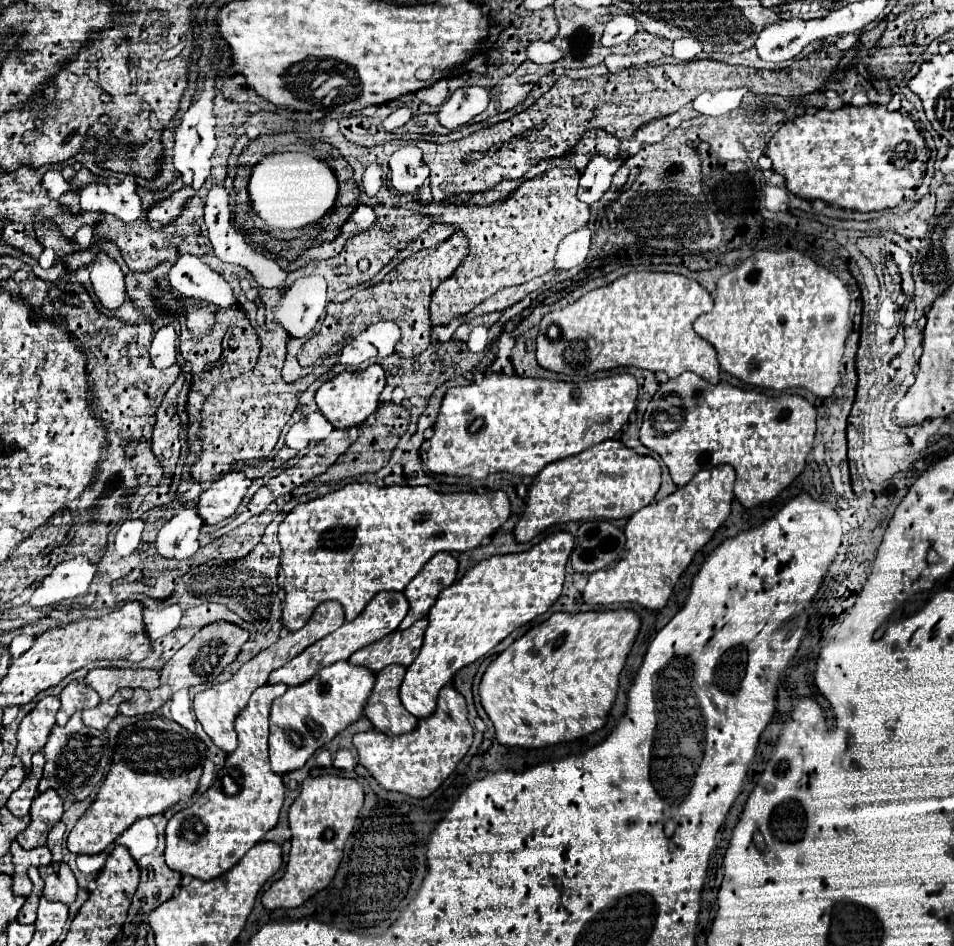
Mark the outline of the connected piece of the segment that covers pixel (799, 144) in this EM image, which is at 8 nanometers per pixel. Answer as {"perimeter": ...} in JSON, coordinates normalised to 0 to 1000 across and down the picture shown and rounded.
{"perimeter":[[[908,110],[904,114],[897,114],[897,112],[883,112],[878,116],[857,116],[855,121],[843,121],[843,123],[836,123],[836,125],[830,125],[826,129],[822,129],[813,142],[809,144],[809,148],[805,150],[805,159],[803,159],[803,165],[809,169],[809,180],[820,184],[822,190],[824,190],[824,199],[839,207],[839,209],[845,209],[845,211],[862,211],[866,216],[876,216],[881,220],[893,220],[893,222],[899,222],[899,224],[916,224],[916,222],[927,222],[927,220],[937,220],[945,209],[948,209],[948,203],[952,199],[960,199],[962,192],[966,190],[969,182],[971,182],[971,171],[973,171],[973,159],[971,159],[971,150],[969,146],[964,144],[962,135],[958,133],[956,125],[950,123],[950,121],[943,121],[943,118],[933,118],[929,116],[929,112],[918,112],[918,110]]]}

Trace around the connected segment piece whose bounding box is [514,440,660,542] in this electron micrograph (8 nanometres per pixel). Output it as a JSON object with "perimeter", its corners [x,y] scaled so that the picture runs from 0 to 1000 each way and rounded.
{"perimeter":[[[635,465],[618,476],[604,480],[602,484],[593,484],[589,488],[579,488],[572,493],[558,510],[553,518],[551,541],[539,558],[539,569],[543,573],[553,573],[568,560],[581,554],[602,552],[602,550],[648,550],[660,548],[671,537],[679,535],[692,516],[692,490],[681,482],[671,482],[665,476],[656,474],[650,465]]]}

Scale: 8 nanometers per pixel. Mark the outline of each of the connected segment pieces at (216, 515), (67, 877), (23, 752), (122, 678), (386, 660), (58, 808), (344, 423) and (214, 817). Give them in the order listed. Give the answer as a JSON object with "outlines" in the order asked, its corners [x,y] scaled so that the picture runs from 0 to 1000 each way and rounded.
{"outlines":[[[[239,499],[231,507],[222,510],[222,514],[214,518],[208,529],[208,541],[212,550],[220,556],[226,556],[233,550],[241,548],[252,535],[262,512],[264,507],[254,499]]],[[[65,911],[63,920],[57,922],[55,915],[42,915],[42,926],[46,930],[46,947],[52,953],[75,956],[80,951],[82,934],[75,920]]],[[[46,736],[38,748],[21,763],[19,770],[19,789],[17,799],[23,803],[25,814],[31,814],[34,797],[42,795],[59,765],[59,753],[63,748],[63,740],[59,736]]],[[[99,706],[92,710],[90,725],[99,727],[107,740],[117,738],[128,727],[161,729],[168,725],[166,708],[126,708],[126,706]]],[[[438,655],[428,666],[413,666],[411,670],[403,672],[400,677],[375,687],[371,693],[367,693],[367,702],[382,704],[390,710],[398,710],[400,706],[409,702],[421,702],[430,704],[434,696],[438,693],[442,685],[444,666],[449,662],[449,655]]],[[[57,835],[40,839],[31,854],[31,873],[19,882],[19,892],[25,899],[34,899],[48,892],[48,882],[65,865],[65,844]]],[[[390,385],[377,393],[361,391],[335,408],[335,412],[331,414],[331,427],[350,452],[363,455],[363,452],[379,448],[382,444],[392,440],[392,436],[396,431],[396,421],[398,421],[398,414],[403,412],[403,408],[405,408],[405,397],[403,397],[403,389],[398,385]]],[[[300,723],[270,727],[260,746],[247,759],[249,791],[237,801],[224,829],[208,846],[182,860],[174,873],[174,913],[208,930],[224,930],[252,911],[291,869],[298,850],[298,829],[283,814],[281,803],[281,757],[285,742],[302,729]]]]}

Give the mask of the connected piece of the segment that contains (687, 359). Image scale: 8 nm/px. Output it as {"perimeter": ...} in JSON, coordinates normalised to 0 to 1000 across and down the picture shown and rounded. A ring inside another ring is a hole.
{"perimeter":[[[662,288],[637,302],[618,307],[589,328],[572,332],[566,340],[562,378],[572,391],[604,400],[629,391],[667,387],[696,393],[700,400],[711,400],[715,393],[727,393],[740,404],[753,406],[755,387],[751,370],[725,347],[727,338],[746,326],[746,313],[730,296],[698,288]],[[577,342],[587,347],[587,359],[574,357],[572,349]]]}

